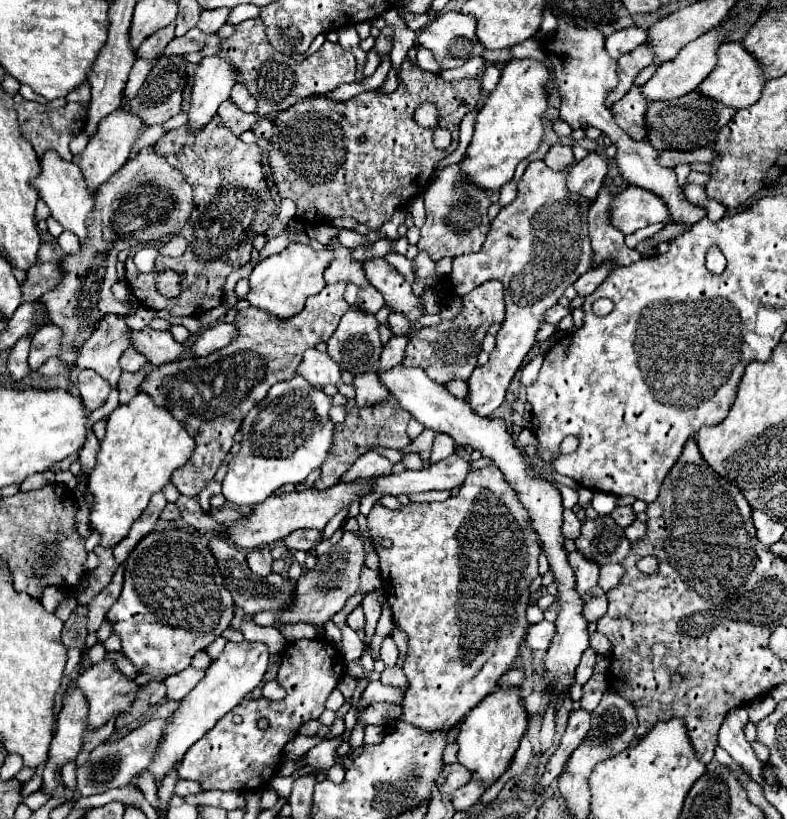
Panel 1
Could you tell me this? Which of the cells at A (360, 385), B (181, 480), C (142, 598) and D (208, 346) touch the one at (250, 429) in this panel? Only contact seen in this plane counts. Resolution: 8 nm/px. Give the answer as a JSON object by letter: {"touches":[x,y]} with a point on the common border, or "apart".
{"A":"apart","B":{"touches":[264,397]},"C":"apart","D":"apart"}

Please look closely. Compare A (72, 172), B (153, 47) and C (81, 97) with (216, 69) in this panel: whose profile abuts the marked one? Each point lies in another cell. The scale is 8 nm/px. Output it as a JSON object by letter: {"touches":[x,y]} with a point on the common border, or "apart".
{"A":"apart","B":"apart","C":"apart"}

